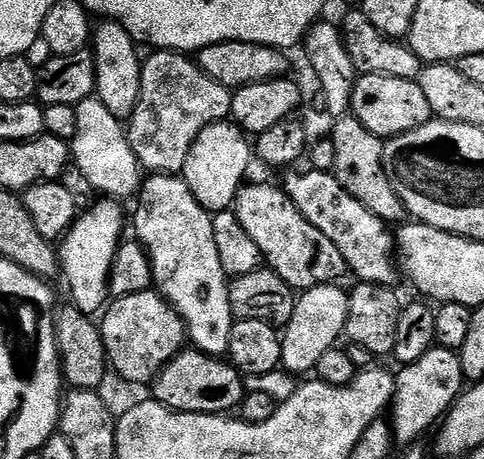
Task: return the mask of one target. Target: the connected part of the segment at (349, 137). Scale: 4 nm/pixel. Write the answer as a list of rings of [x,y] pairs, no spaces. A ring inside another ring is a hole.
[[[350,113],[337,118],[333,123],[336,124],[333,125],[332,132],[330,132],[334,145],[332,174],[340,182],[342,189],[346,189],[346,193],[350,193],[350,197],[362,201],[362,205],[366,205],[366,209],[370,209],[370,213],[374,213],[374,217],[378,217],[383,223],[403,224],[409,218],[409,213],[402,205],[398,193],[394,193],[394,185],[390,185],[384,172],[385,140],[370,133],[370,129],[366,129],[366,125],[362,125],[362,121],[358,121]]]

